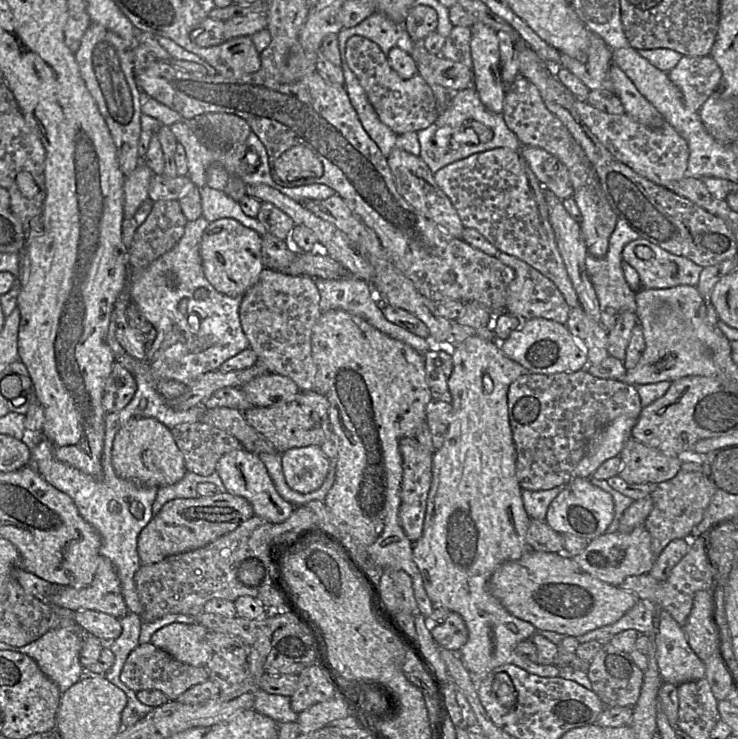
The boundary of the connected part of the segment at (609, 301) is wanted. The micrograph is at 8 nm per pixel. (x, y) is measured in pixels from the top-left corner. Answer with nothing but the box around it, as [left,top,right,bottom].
[586,219,639,332]

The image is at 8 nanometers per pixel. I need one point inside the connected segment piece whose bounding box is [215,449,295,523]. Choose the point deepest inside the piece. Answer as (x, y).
(243, 474)

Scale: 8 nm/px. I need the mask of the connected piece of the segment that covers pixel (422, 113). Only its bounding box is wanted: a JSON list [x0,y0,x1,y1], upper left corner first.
[345,36,437,133]

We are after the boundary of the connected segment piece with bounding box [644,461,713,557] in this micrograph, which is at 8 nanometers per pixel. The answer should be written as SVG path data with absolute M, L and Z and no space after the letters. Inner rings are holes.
M683 461L672 479L654 485L650 496L653 508L644 526L651 537L653 554L657 557L672 540L683 538L691 541L691 530L703 519L713 497L713 484L705 475L701 462Z

